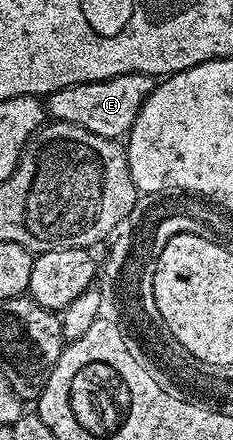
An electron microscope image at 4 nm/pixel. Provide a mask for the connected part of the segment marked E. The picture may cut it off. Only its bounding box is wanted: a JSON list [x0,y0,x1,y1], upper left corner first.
[47,74,155,140]

